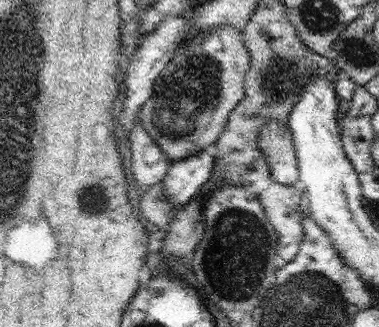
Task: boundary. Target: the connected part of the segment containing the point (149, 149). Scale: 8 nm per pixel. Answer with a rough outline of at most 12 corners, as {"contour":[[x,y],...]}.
{"contour":[[137,113],[130,136],[134,186],[162,183],[170,163]]}

